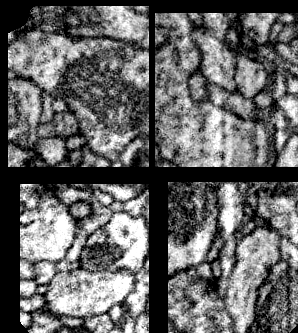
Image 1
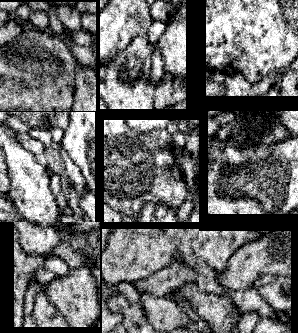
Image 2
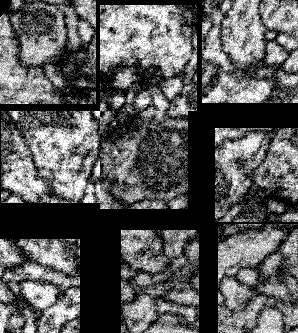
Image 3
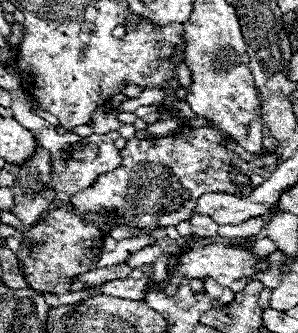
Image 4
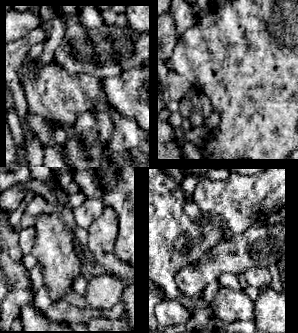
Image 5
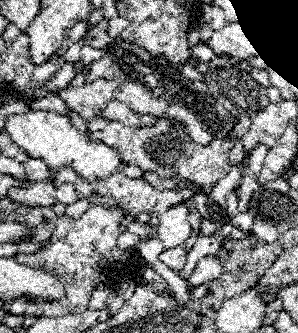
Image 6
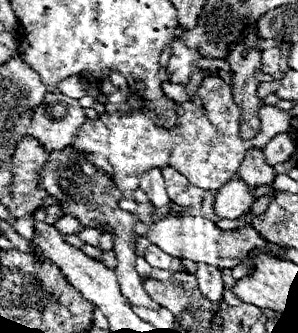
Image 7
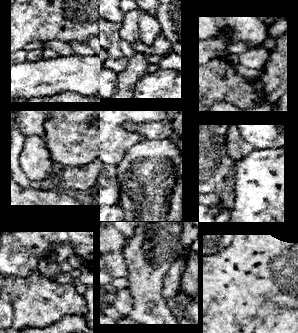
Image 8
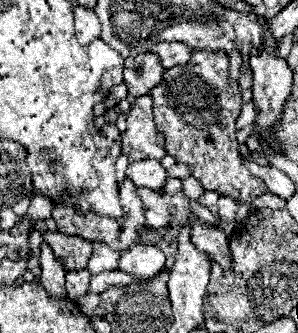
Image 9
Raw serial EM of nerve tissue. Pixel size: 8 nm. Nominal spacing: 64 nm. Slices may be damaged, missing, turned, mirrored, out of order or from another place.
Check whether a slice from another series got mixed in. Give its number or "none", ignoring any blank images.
6

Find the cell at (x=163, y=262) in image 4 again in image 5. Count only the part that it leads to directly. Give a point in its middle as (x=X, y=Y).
(x=11, y=199)

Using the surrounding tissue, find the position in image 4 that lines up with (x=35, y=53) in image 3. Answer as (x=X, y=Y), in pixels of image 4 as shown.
(x=169, y=12)

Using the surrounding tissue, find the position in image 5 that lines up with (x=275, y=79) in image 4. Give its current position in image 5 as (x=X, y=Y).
(x=243, y=258)

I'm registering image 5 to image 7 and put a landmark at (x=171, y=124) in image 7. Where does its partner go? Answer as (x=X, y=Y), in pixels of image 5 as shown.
(x=160, y=207)

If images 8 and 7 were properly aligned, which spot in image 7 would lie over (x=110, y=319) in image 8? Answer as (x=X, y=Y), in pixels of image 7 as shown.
(x=0, y=250)

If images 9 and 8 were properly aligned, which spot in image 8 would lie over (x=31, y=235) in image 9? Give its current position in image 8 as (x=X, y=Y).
(x=134, y=50)

